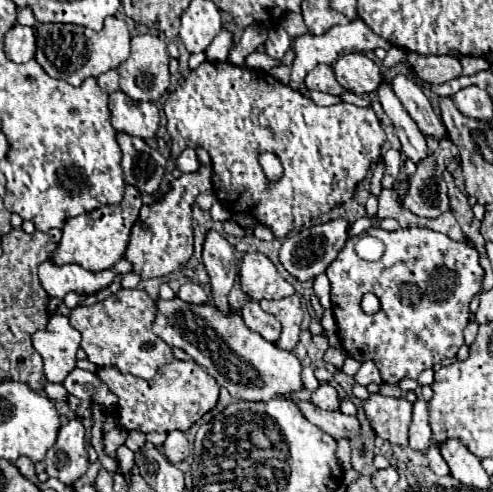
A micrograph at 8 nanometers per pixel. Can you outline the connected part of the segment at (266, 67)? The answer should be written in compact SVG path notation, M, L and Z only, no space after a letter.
M253 52L253 54L249 54L249 56L247 56L247 60L245 60L245 64L243 64L243 66L253 68L253 70L263 70L263 72L269 72L271 68L275 68L275 66L279 66L279 64L281 64L281 62L277 62L275 58L267 56L267 54Z

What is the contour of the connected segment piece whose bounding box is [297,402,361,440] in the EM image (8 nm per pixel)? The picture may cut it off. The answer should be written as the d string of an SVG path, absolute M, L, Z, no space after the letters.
M297 402L297 404L301 408L301 412L303 412L303 416L311 424L319 426L323 432L331 434L335 440L341 440L341 438L347 438L347 440L359 438L361 426L359 426L359 420L355 416L347 416L347 414L343 414L339 410L327 412L327 410L317 408L311 402Z

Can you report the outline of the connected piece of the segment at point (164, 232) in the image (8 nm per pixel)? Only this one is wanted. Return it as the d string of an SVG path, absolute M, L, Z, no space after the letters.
M201 166L193 174L185 174L179 180L173 180L169 184L169 192L157 200L151 206L143 206L139 212L137 222L133 224L131 238L125 250L125 260L131 262L133 272L139 274L143 280L147 278L159 278L167 276L171 272L177 272L181 266L187 264L187 260L193 254L193 228L191 228L191 206L195 202L195 196L211 190L211 166Z

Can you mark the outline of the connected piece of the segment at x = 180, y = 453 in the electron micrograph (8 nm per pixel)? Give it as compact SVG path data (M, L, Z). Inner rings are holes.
M175 430L167 434L167 440L163 444L163 454L167 456L167 460L171 460L173 464L179 464L183 460L189 458L189 442L185 438L183 432Z

